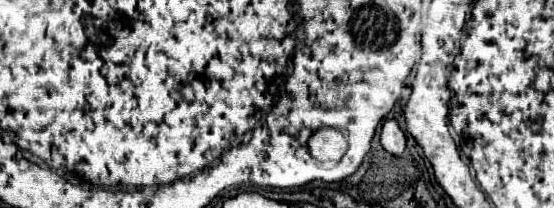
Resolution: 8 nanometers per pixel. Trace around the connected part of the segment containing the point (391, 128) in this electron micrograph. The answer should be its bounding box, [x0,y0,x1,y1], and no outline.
[380,121,406,155]

